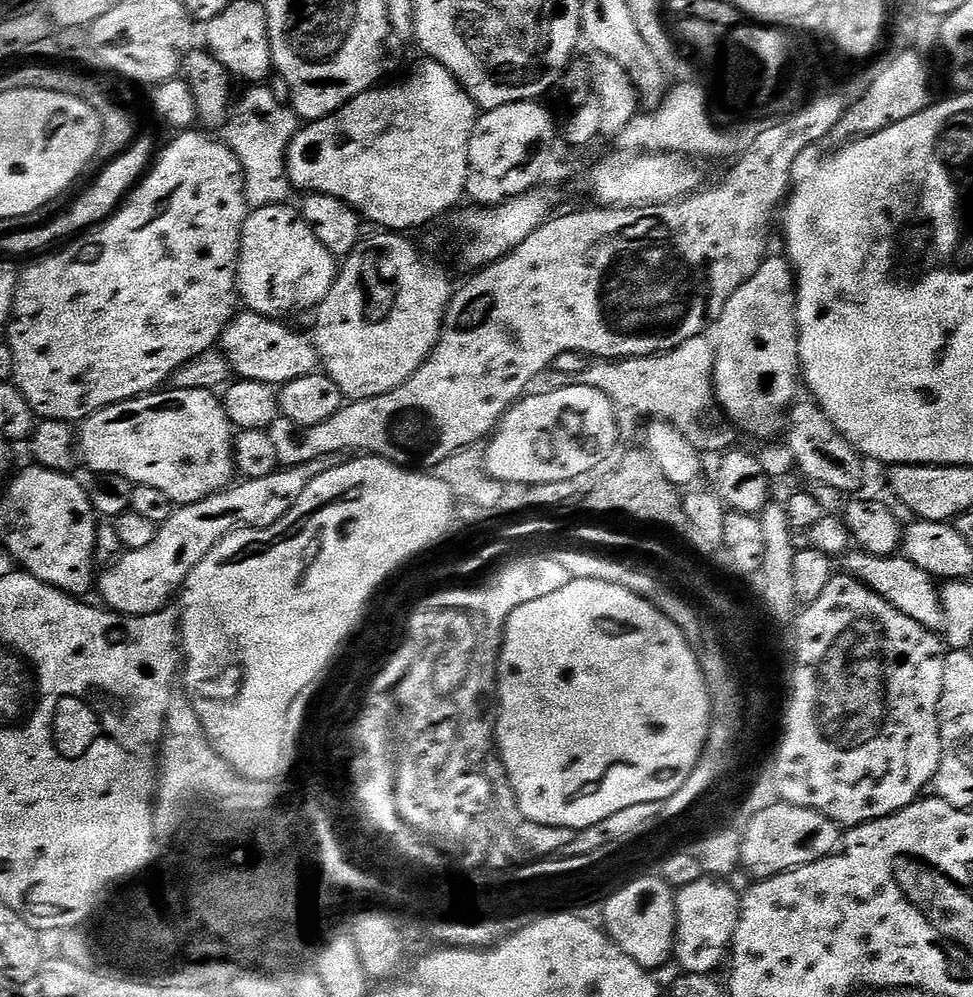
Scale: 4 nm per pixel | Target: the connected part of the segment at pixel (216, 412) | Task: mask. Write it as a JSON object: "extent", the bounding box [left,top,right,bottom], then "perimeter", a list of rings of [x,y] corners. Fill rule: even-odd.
{"extent":[78,387,236,506],"perimeter":[[[169,387],[98,410],[79,425],[78,452],[89,473],[118,474],[133,486],[154,486],[154,490],[162,490],[162,494],[177,506],[210,498],[229,487],[236,472],[234,429],[224,409],[224,401],[216,392],[206,390]]]}

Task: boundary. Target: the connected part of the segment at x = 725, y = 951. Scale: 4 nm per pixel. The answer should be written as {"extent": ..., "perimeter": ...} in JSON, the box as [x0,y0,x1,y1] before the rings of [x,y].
{"extent":[675,878,741,975],"perimeter":[[[702,878],[679,889],[676,898],[675,963],[680,963],[685,973],[709,975],[715,973],[720,963],[729,955],[732,939],[740,917],[741,897],[731,888],[731,883],[720,878]]]}

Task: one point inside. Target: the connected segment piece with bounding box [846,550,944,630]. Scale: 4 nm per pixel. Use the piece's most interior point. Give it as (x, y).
(907, 587)

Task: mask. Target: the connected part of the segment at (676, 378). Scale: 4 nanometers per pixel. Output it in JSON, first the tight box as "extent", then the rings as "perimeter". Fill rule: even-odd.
{"extent":[540,335,737,454],"perimeter":[[[707,335],[695,336],[682,346],[676,347],[671,352],[660,353],[657,356],[629,357],[621,361],[597,361],[580,372],[556,372],[549,370],[544,372],[540,379],[543,391],[553,392],[564,389],[566,386],[594,386],[596,390],[602,390],[606,394],[615,410],[617,427],[643,425],[646,421],[658,419],[670,422],[679,432],[684,434],[694,448],[703,454],[717,454],[729,451],[737,442],[737,429],[724,422],[719,430],[710,424],[704,424],[704,414],[715,405],[715,384],[713,382],[713,366],[715,364],[715,345],[708,340]]]}

